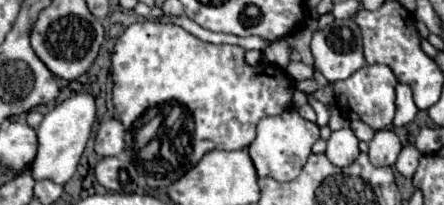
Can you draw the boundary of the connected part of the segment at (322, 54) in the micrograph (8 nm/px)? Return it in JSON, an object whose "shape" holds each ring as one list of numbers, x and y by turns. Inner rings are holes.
{"shape":[[336,19,312,37,314,67,330,81,348,79,366,65,362,55,362,35,354,19]]}

